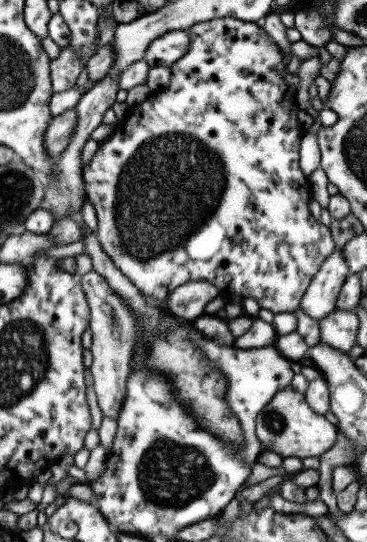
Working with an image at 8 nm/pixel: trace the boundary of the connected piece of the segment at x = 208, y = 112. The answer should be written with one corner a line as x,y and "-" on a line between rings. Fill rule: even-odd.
219,17
193,23
187,29
187,35
189,48
179,60
169,66
169,84
155,90
153,97
146,97
143,102
136,104
135,110
139,114
131,114
116,124
107,141
98,145
87,166
83,165
83,188
87,200
95,210
95,237
115,268
145,296
165,301
175,287
189,281
202,280
214,284
224,297
239,294
241,298
254,298
259,308
266,308
273,314
293,313
299,308
300,298
312,276
336,246
330,230
314,220
308,208
311,186
308,178
299,170
298,160
299,141
304,130
296,120
298,108
293,98
294,88
281,77
281,73
290,70
291,65
283,61
281,50
258,22

